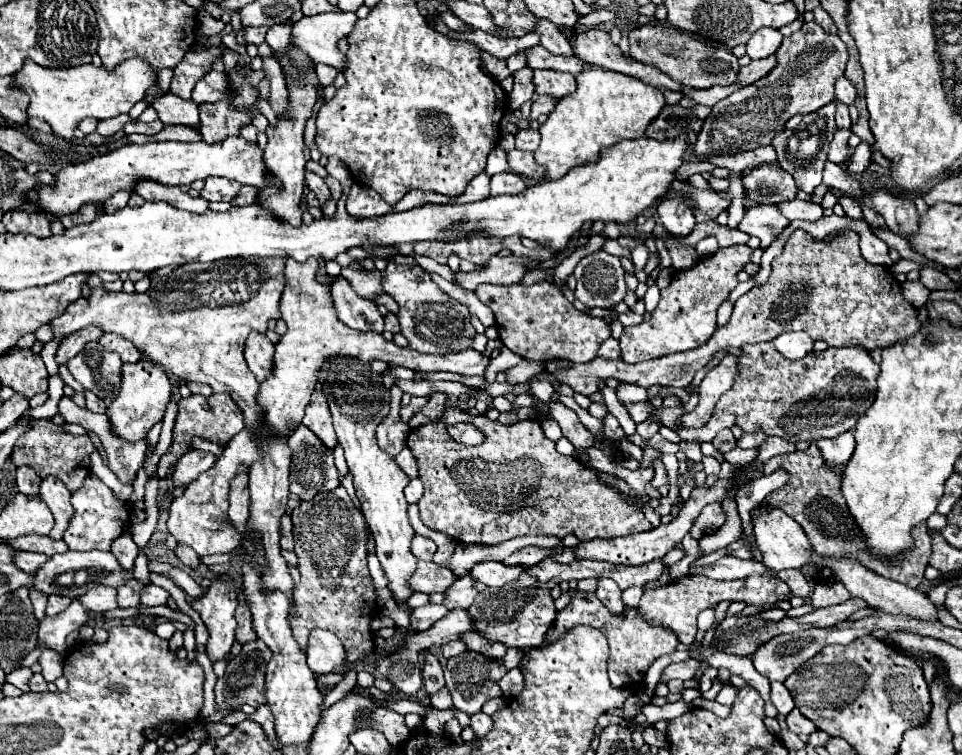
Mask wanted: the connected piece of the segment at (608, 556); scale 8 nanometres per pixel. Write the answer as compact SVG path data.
M716 480L710 488L708 486L696 486L690 494L690 498L684 502L684 506L680 508L678 516L670 522L670 524L660 524L658 528L652 528L648 532L638 532L638 534L630 534L630 536L622 536L622 538L612 538L612 540L590 540L590 542L580 542L578 550L576 550L576 558L588 558L588 560L606 560L612 564L626 564L626 566L640 566L640 564L648 564L652 560L662 558L666 552L670 552L672 548L676 548L682 538L690 532L694 520L700 516L702 508L712 504L712 502L722 502L728 498L734 498L738 486L732 480Z

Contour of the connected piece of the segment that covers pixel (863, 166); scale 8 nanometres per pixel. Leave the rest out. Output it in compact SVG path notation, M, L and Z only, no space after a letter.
M861 141L860 144L853 150L853 154L850 157L848 169L851 173L862 173L867 169L870 161L871 149L865 141Z

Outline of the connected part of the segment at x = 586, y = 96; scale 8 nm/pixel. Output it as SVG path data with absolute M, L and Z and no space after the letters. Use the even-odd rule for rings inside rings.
M586 68L576 76L576 86L576 92L562 98L540 126L542 140L534 152L534 160L546 168L546 180L558 180L576 164L598 158L598 152L606 146L642 138L648 122L658 116L664 106L664 96L658 88L650 88L638 78L602 68Z

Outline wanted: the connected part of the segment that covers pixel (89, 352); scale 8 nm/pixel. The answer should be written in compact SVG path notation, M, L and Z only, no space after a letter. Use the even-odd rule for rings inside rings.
M88 342L70 362L70 374L102 400L118 396L122 360L114 352L102 350L98 342Z

